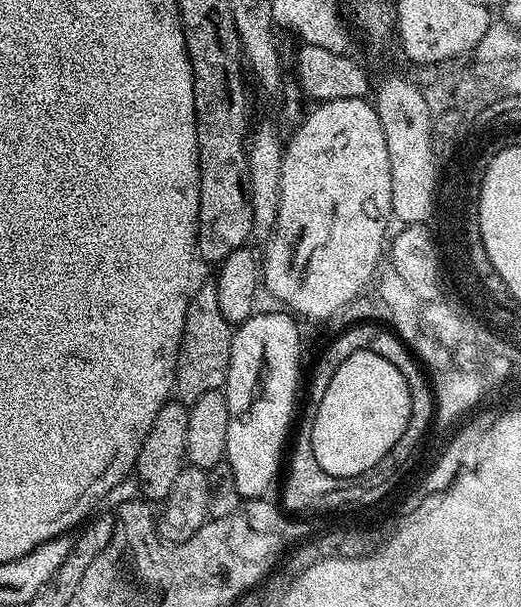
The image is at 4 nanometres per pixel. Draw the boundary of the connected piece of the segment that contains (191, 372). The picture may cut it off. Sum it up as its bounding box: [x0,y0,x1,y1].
[174,283,233,407]

